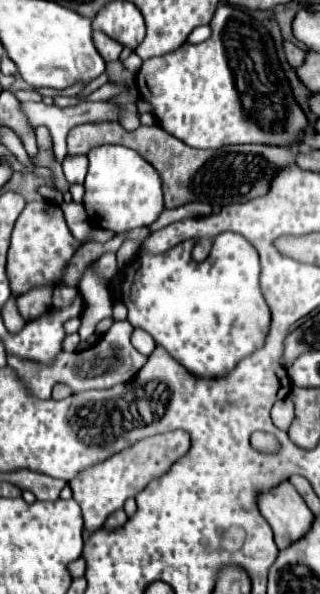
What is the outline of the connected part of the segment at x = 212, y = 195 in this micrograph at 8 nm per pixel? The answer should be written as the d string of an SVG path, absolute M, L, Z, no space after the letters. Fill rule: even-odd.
M89 123L77 125L69 131L69 155L87 155L93 147L99 145L125 145L137 151L145 161L149 161L161 177L167 209L181 207L195 199L207 201L211 205L213 201L229 205L261 197L269 191L269 183L277 167L283 167L293 161L293 151L277 145L231 145L221 151L193 149L169 135L167 131L163 131L159 125L139 127L137 131L125 131L119 123Z

